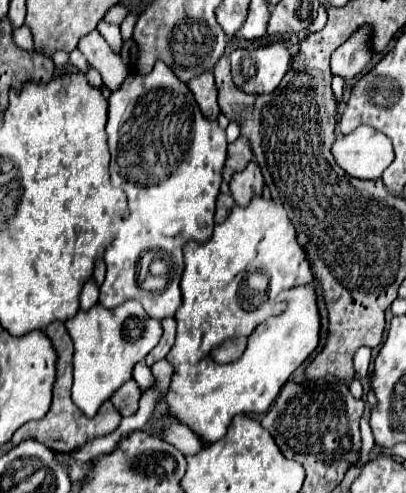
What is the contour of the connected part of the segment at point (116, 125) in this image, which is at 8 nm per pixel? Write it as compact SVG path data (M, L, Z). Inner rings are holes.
M157 61L147 75L129 73L125 81L109 97L107 143L111 151L111 179L125 185L129 201L129 217L123 233L113 241L105 253L107 277L99 289L99 305L113 309L129 299L137 299L153 319L173 317L181 305L179 281L183 275L183 245L185 241L209 241L215 227L215 201L223 181L223 167L227 157L225 131L217 121L207 121L189 87L173 75L173 71ZM153 261L163 261L161 271L153 271Z

